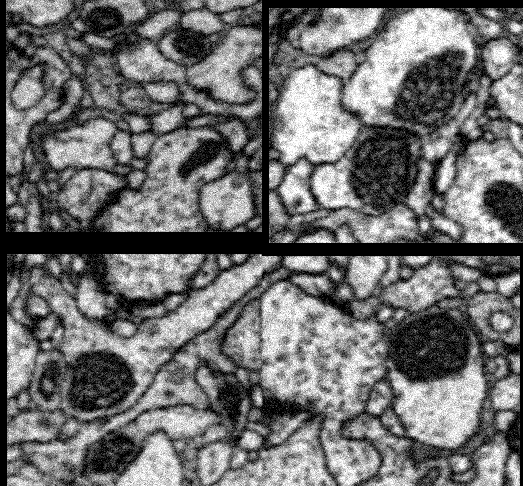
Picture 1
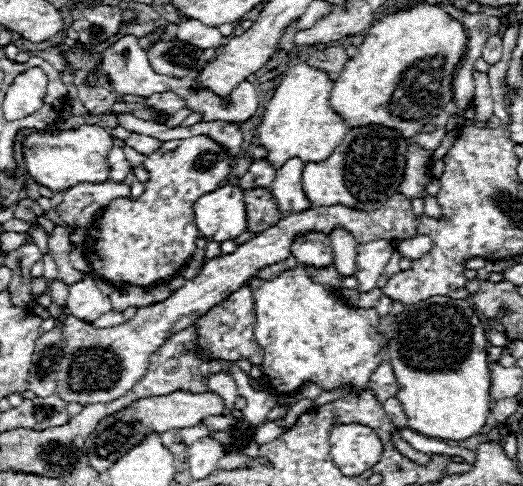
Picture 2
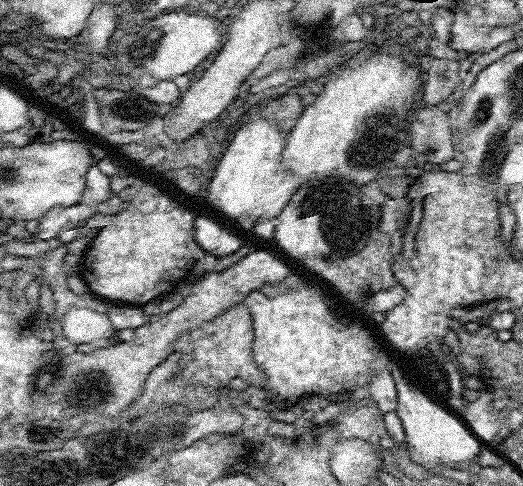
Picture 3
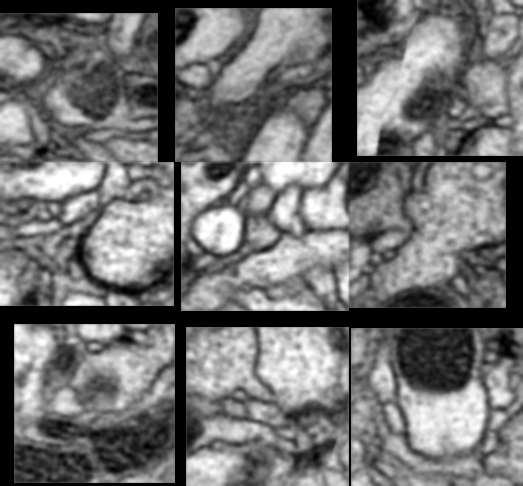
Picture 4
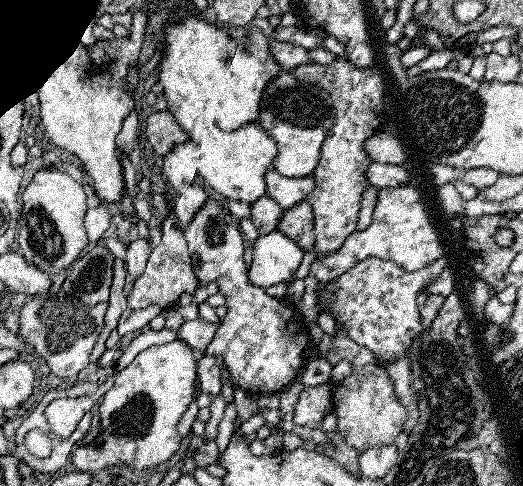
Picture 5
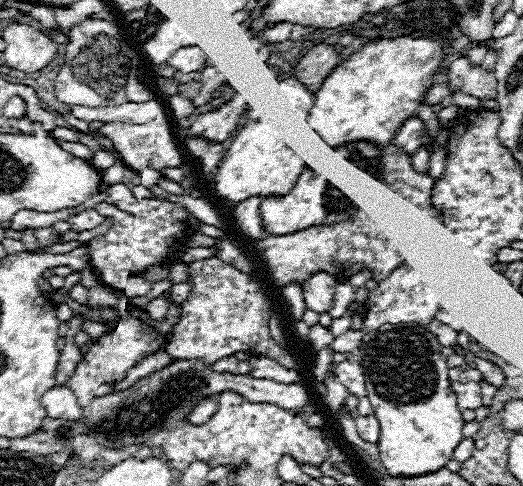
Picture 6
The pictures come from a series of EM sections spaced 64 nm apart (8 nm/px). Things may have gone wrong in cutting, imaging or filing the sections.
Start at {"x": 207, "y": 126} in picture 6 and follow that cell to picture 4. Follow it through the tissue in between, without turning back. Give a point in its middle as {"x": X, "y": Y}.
{"x": 212, "y": 157}

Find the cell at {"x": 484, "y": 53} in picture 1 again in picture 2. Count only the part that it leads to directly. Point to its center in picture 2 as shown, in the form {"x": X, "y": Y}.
{"x": 493, "y": 51}

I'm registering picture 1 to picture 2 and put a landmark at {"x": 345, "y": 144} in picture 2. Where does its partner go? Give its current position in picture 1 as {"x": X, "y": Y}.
{"x": 352, "y": 151}

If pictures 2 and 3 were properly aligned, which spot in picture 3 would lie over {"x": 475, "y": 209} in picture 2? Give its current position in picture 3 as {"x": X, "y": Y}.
{"x": 453, "y": 255}

